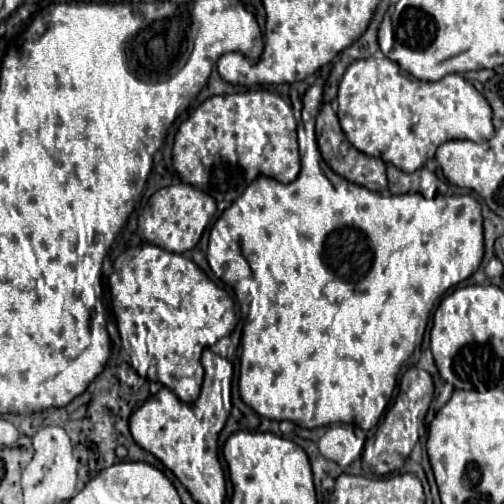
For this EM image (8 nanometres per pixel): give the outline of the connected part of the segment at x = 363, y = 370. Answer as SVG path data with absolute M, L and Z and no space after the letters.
M329 66L321 68L321 74L317 82L305 92L302 98L303 108L301 114L302 127L297 128L299 154L301 157L301 170L295 182L283 186L275 182L273 178L259 176L253 180L247 190L219 216L219 220L213 224L208 248L206 252L207 262L213 274L220 278L226 285L232 287L236 299L240 305L240 311L245 319L241 336L241 368L239 368L239 394L241 400L251 406L257 414L269 418L269 420L289 420L301 428L319 428L335 422L353 424L361 430L373 428L381 414L385 412L393 390L397 386L397 374L401 370L401 364L413 354L415 348L420 347L424 332L429 323L432 308L439 298L455 284L467 280L482 261L484 255L484 233L481 226L481 206L479 202L469 194L440 195L437 194L438 178L436 174L426 167L417 170L419 176L420 194L386 195L371 191L363 186L353 184L339 174L335 174L331 168L327 168L323 161L317 140L315 140L315 116L319 112L319 106L323 102L323 86L325 78L329 74Z

